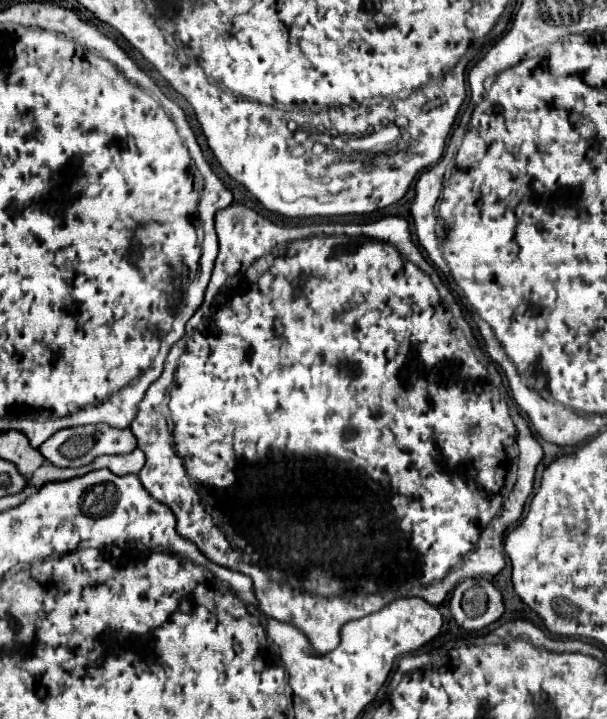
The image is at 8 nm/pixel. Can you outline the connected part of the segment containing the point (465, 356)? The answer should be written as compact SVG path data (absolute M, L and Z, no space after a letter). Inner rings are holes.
M232 204L232 206L228 206L228 208L224 208L224 210L220 210L220 212L218 212L218 214L216 214L216 232L218 232L218 240L220 240L220 252L218 252L218 258L216 258L216 264L214 264L214 272L212 272L212 280L210 280L210 284L208 284L208 290L206 290L206 298L204 298L204 304L202 304L202 306L200 306L200 310L198 310L198 312L196 312L196 314L194 314L194 316L192 316L192 318L190 318L190 320L188 320L188 324L186 324L186 336L190 336L190 334L192 334L192 332L194 332L194 328L196 328L196 324L198 324L198 322L200 322L200 320L202 320L202 318L204 318L204 316L208 316L208 314L210 314L210 316L208 316L208 318L204 318L204 320L202 320L202 322L200 322L200 326L198 326L198 328L196 328L196 332L194 332L194 334L192 334L192 340L188 340L188 348L186 348L186 338L184 338L184 340L180 340L180 342L176 342L176 346L174 346L174 348L172 348L172 350L170 350L170 354L168 354L168 358L166 358L166 364L164 364L164 372L162 372L162 376L160 376L160 378L158 378L158 380L156 380L156 382L154 382L154 384L152 384L152 386L150 386L150 388L148 388L148 392L146 392L146 396L144 396L144 400L142 400L142 402L140 402L140 404L138 404L138 414L136 414L136 418L134 418L134 422L132 422L132 424L130 424L130 430L132 430L132 434L134 434L134 436L136 436L136 440L138 440L138 448L140 448L140 450L142 450L142 452L144 452L144 454L146 454L146 464L144 464L144 468L142 468L142 470L140 470L140 474L138 474L138 476L140 476L140 482L142 482L142 484L144 484L144 488L146 488L146 490L148 490L148 492L150 492L150 494L152 494L152 496L154 496L154 498L156 498L156 500L160 500L160 502L162 502L162 504L166 504L166 506L168 506L168 508L172 508L172 512L174 512L174 516L176 516L176 530L177 530L177 532L178 532L178 533L179 533L179 534L180 534L180 535L181 535L181 536L183 536L183 537L184 537L184 538L186 538L186 539L188 539L188 540L190 540L190 541L192 541L192 542L193 542L193 543L194 543L194 544L195 544L195 545L196 545L196 546L197 546L197 547L198 547L198 550L200 550L200 552L202 552L202 554L204 554L204 556L206 556L206 558L208 558L208 560L212 560L212 562L214 562L214 564L218 564L218 566L224 566L224 568L228 568L228 570L234 570L234 572L242 572L242 574L246 574L246 576L250 576L250 578L252 578L252 582L254 582L254 596L256 596L256 600L258 600L258 608L260 608L260 610L262 610L262 612L264 612L264 614L266 614L266 616L270 616L270 618L276 618L276 620L280 620L280 622L286 622L286 624L292 624L292 626L296 626L296 628L298 628L298 630L300 630L300 632L304 632L304 636L306 636L306 638L308 638L308 640L310 640L310 644L312 644L312 648L314 648L314 650L316 650L316 652L318 652L318 654L326 654L326 652L330 652L330 650L334 650L334 648L336 648L336 646L338 646L338 642L340 642L340 628L342 628L342 626L344 626L344 624L346 624L346 622L350 622L350 620L356 620L356 618L362 618L362 616L366 616L366 614L372 614L372 612L378 612L378 610L380 610L380 608L382 608L382 606L384 606L384 604L386 604L386 602L390 602L390 594L380 594L380 592L392 592L392 594L396 594L396 596L404 596L404 594L406 594L406 592L408 592L408 590L410 590L410 592L408 592L408 596L420 596L420 598L424 598L424 600L426 600L426 602L430 602L430 604L440 604L440 602L442 602L442 600L444 600L444 598L446 598L446 594L448 594L448 592L450 592L450 590L452 590L452 588L454 588L454 586L456 586L456 584L458 584L458 582L462 582L462 580L464 580L464 578L466 578L466 576L484 576L484 574L498 574L498 572L500 572L500 570L502 570L502 568L504 568L504 564L506 564L506 560L504 560L504 544L502 544L502 536L504 536L504 532L506 532L506 528L508 528L508 526L510 526L510 524L514 524L514 522L516 522L516 520L518 520L518 518L520 518L520 516L522 516L522 514L523 514L523 510L524 510L524 504L526 504L526 500L528 500L528 496L530 496L530 494L532 494L532 488L534 488L534 474L536 474L536 468L537 468L537 466L538 466L538 462L540 462L540 461L541 461L541 460L542 460L542 446L541 446L541 445L540 445L540 444L538 444L538 442L536 442L536 438L534 438L534 436L532 436L532 431L531 431L531 429L530 429L530 427L529 427L529 424L528 424L528 422L527 422L527 420L526 420L526 419L525 419L525 418L524 418L524 417L523 417L523 416L522 416L522 415L521 415L521 414L520 414L520 413L519 413L519 412L511 412L511 408L510 408L510 406L508 406L508 402L506 402L506 398L504 398L504 394L502 394L502 392L500 392L500 388L494 388L494 389L492 389L492 387L495 387L495 386L493 386L493 385L492 385L492 382L490 382L490 376L488 376L488 370L486 370L486 366L482 366L482 364L480 364L480 362L478 362L478 358L476 358L476 356L474 356L474 352L472 352L472 346L470 346L470 342L468 342L468 340L466 340L466 338L464 338L464 332L462 332L462 330L460 330L460 328L458 328L458 326L456 326L456 324L454 324L454 320L452 320L452 314L450 314L450 310L448 310L448 308L446 308L446 306L444 306L444 302L442 302L442 298L440 298L440 294L438 294L438 290L436 290L436 286L434 286L434 284L432 284L432 278L430 278L430 276L428 276L428 274L426 274L426 272L424 272L424 270L422 270L422 268L420 268L420 266L418 266L418 264L416 264L416 260L422 260L422 258L420 258L420 256L422 256L422 254L420 254L420 252L418 252L418 248L416 248L416 246L414 246L414 242L412 242L412 236L410 236L410 228L408 228L408 222L406 222L406 220L404 220L404 218L402 218L402 217L397 217L397 216L390 216L390 217L385 217L385 218L382 218L382 219L380 219L380 220L377 220L377 221L375 221L375 222L371 222L371 223L365 223L365 224L354 224L354 223L347 223L347 224L337 224L337 223L335 223L335 222L334 222L334 220L329 220L329 219L326 219L326 218L324 218L324 217L312 217L312 218L310 218L310 220L309 220L309 221L308 221L308 220L307 220L307 221L306 221L306 220L301 220L301 219L299 219L299 218L295 218L295 219L293 219L293 220L294 220L294 223L293 223L293 225L292 225L292 226L291 226L291 227L290 227L290 226L287 226L287 225L283 225L283 224L275 224L275 223L274 223L274 222L272 222L272 221L270 221L270 220L269 220L269 219L268 219L268 218L267 218L267 217L265 217L265 216L262 216L262 215L261 215L261 214L260 214L260 213L258 213L258 212L254 212L254 210L250 210L250 208L246 208L246 206L242 206L242 204ZM171 390L172 390L172 398L170 398L170 410L172 410L172 420L174 420L174 444L176 444L176 450L178 450L178 452L176 452L176 450L174 450L174 446L172 446L172 432L168 432L168 424L164 424L164 416L160 416L160 412L158 412L158 410L156 410L156 408L168 408L168 402L169 402L169 400L166 400L166 399L168 399L168 398L169 398L169 394L170 394L170 391L171 391ZM216 520L220 520L220 524L224 524L224 528L222 528L222 530L224 530L224 534L226 534L226 536L228 536L228 538L230 538L230 542L232 542L232 536L242 536L242 538L244 538L244 540L246 540L246 542L250 542L250 544L254 544L254 546L258 546L258 548L260 548L260 566L262 566L262 568L264 568L264 570L266 570L266 572L268 572L268 574L270 574L270 576L272 576L272 580L268 580L268 574L266 574L266 572L264 572L264 570L262 570L262 568L260 568L260 566L256 566L256 564L252 564L252 562L246 562L246 560L242 560L242 552L240 552L240 550L236 550L236 548L232 548L232 546L230 546L230 542L228 542L228 540L226 540L226 536L224 536L224 534L222 534L222 530L220 530L220 528L218 528L218 526L216 526L216 524L214 524L214 522L216 522ZM332 576L334 576L334 578L338 578L338 580L340 580L340 582L342 582L342 588L346 588L346 590L344 590L344 594L342 594L342 596L350 596L350 594L368 594L368 596L352 596L352 598L342 598L342 596L330 596L330 598L326 598L326 596L316 596L316 594L324 594L324 592L326 592L326 594L332 594Z

